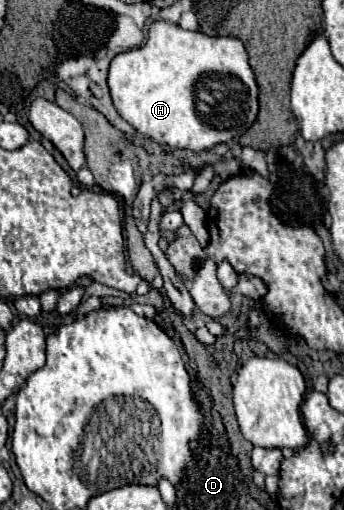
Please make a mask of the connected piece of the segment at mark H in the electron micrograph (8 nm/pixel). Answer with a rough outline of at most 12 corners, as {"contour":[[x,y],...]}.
{"contour":[[154,22],[110,64],[150,142],[240,138],[258,84],[238,38]]}

